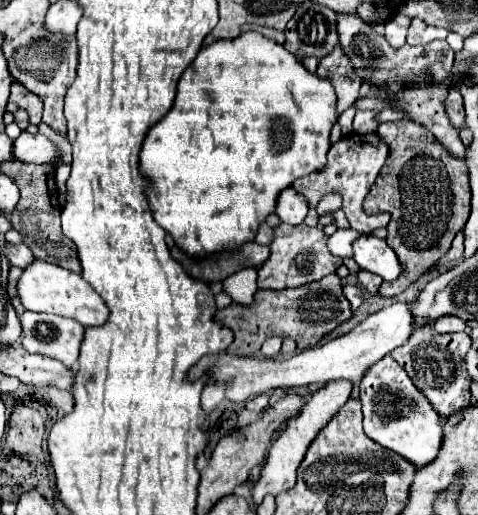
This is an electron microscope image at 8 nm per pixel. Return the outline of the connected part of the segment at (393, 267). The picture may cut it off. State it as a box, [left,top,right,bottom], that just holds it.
[352,236,402,280]

